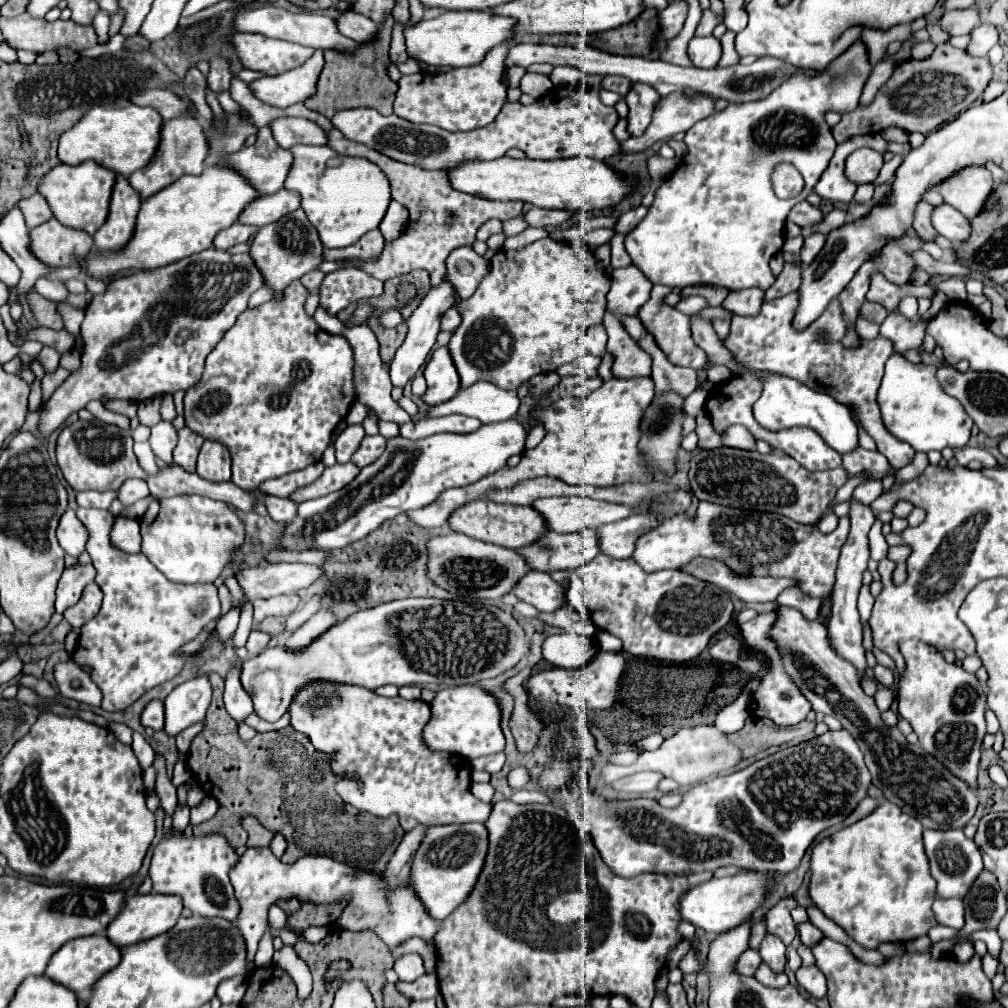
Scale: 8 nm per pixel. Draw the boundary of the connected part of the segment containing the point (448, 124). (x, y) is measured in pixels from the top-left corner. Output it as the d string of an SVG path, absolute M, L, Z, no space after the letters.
M498 45L488 51L486 59L476 67L458 67L446 73L416 73L404 75L398 81L394 113L412 123L438 125L448 131L472 131L490 125L506 103L504 85L504 59L508 45Z

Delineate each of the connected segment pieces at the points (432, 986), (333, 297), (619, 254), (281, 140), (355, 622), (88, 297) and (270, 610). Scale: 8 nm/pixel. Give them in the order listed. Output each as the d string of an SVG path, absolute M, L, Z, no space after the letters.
M426 973L426 975L418 977L418 979L412 981L412 983L398 981L398 983L396 983L396 989L398 989L404 997L408 997L410 1001L430 999L430 997L438 997L438 995L440 995L438 979L436 979L434 973Z
M340 269L336 273L328 273L318 289L320 307L336 315L346 309L350 303L366 301L372 297L380 297L384 293L384 283L374 279L362 269Z
M616 233L610 242L611 244L611 262L610 265L612 269L627 267L632 264L632 260L626 249L624 249L624 237L626 235L620 235Z
M282 117L272 121L270 127L274 139L284 149L290 149L294 145L328 145L326 131L302 117Z
M398 599L382 603L374 609L358 611L338 625L330 627L308 649L290 653L282 645L270 647L242 665L242 687L254 701L254 713L270 723L278 721L292 703L296 691L310 681L334 681L378 689L382 685L464 685L498 677L510 671L528 655L528 639L524 627L498 605L444 601L444 599Z
M86 291L86 295L74 295L74 293L70 293L62 303L70 303L72 307L78 307L78 309L84 309L90 301L92 301L92 293L90 291Z
M276 595L272 599L256 599L252 601L254 607L254 625L262 623L266 617L288 617L292 615L300 605L300 595Z

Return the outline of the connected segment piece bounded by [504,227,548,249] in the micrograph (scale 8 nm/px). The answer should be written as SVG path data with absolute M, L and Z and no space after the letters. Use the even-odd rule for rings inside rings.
M526 227L520 235L514 235L514 237L506 237L504 241L504 247L506 249L520 249L520 247L526 247L530 243L534 243L536 239L542 239L546 237L548 231L546 229L536 229L536 227Z

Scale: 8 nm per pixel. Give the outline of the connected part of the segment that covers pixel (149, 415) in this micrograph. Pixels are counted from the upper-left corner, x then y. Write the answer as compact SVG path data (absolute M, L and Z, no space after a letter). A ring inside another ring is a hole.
M160 397L144 401L138 405L138 419L146 427L154 427L160 421Z

